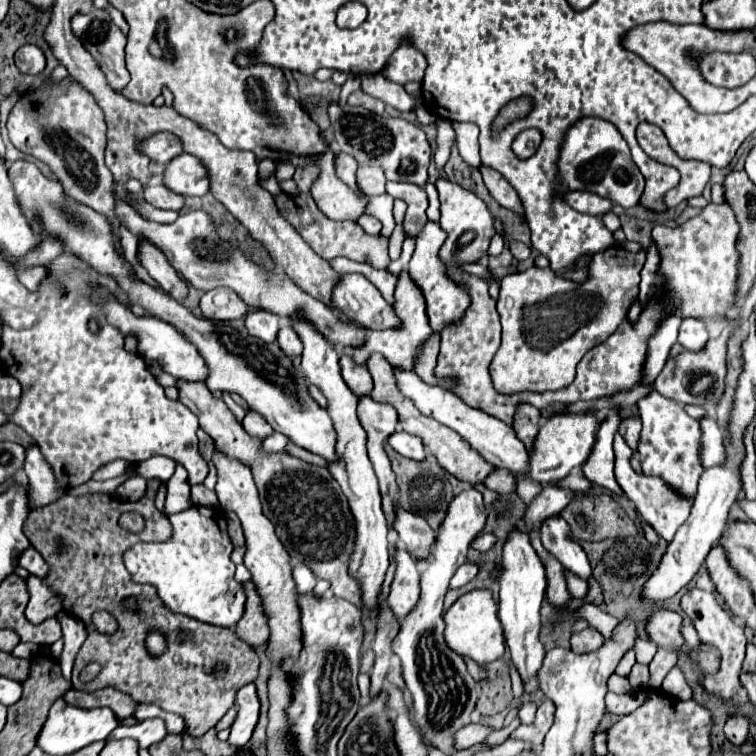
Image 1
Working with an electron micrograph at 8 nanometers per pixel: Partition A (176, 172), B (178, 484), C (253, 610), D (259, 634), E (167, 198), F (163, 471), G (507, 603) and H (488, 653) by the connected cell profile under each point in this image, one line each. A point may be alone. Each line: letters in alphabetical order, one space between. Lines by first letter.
A
B
C D
E
F
G
H

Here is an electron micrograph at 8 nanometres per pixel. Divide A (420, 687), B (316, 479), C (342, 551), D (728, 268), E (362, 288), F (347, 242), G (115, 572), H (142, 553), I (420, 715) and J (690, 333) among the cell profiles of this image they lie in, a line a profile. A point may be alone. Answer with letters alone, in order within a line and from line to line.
A I
B C
D
E
F
G
H
J

